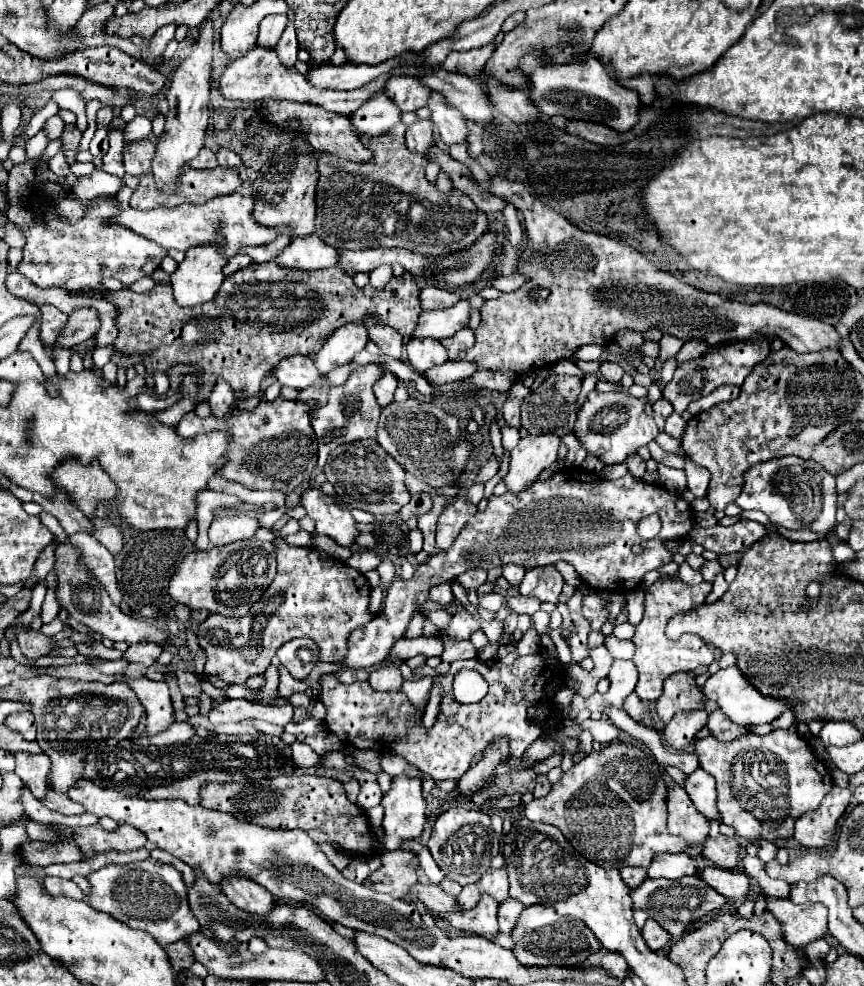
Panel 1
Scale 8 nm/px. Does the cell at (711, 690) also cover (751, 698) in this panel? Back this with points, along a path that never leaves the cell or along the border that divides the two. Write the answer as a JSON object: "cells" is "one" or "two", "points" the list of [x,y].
{"cells":"one","points":[[732,686]]}

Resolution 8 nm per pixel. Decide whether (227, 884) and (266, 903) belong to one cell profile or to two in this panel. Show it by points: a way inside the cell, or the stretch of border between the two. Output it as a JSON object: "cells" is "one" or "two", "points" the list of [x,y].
{"cells":"one","points":[[238,887],[257,905]]}

